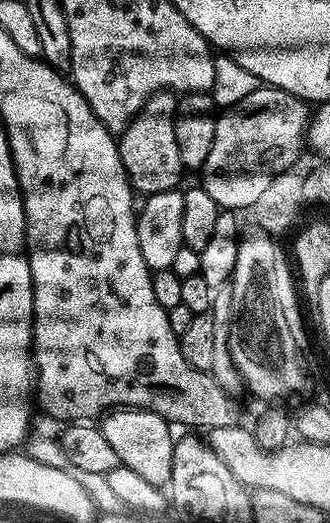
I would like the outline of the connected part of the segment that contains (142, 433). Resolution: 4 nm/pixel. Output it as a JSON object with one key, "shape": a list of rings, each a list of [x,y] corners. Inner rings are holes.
{"shape":[[[115,408],[101,419],[100,429],[104,440],[116,451],[119,463],[132,472],[144,476],[148,484],[165,487],[172,472],[172,452],[176,441],[171,423],[160,417],[156,412],[135,410],[133,408]]]}

